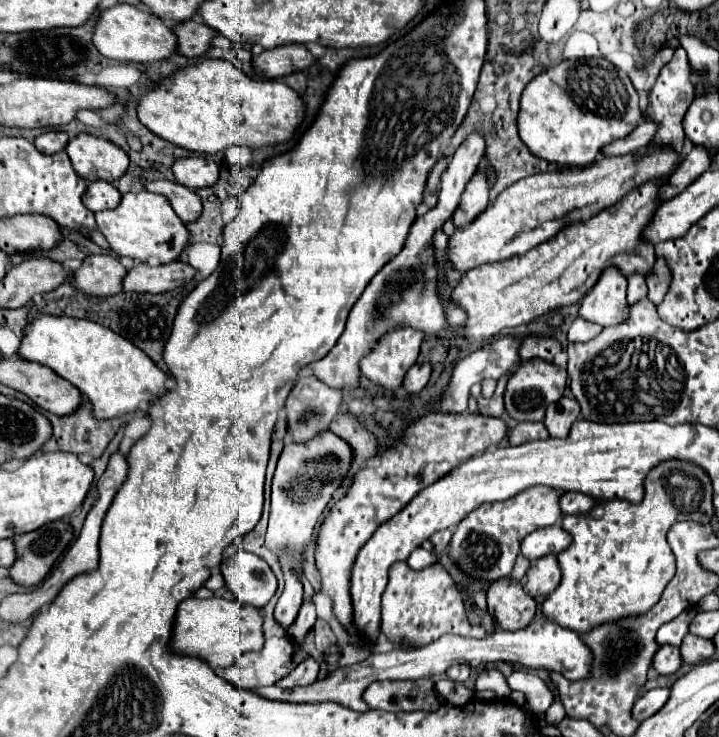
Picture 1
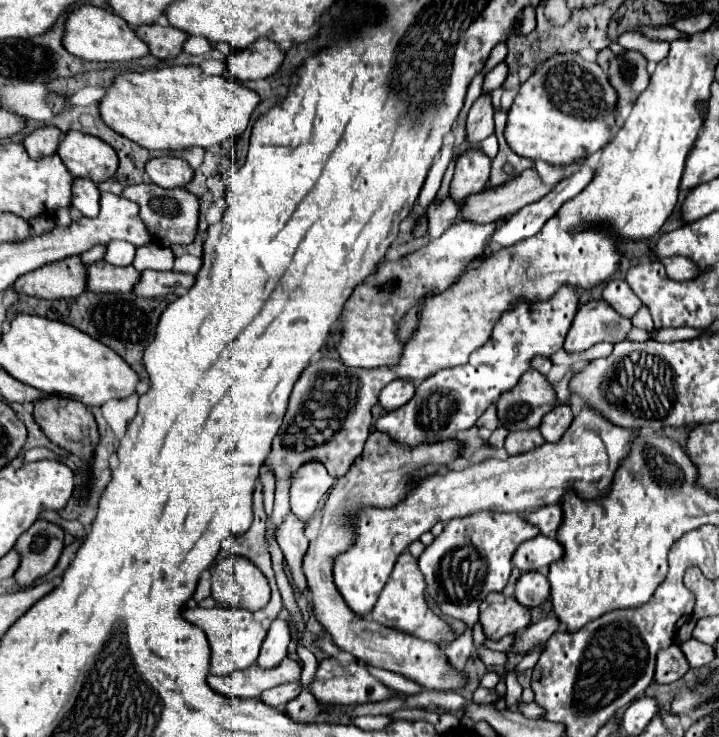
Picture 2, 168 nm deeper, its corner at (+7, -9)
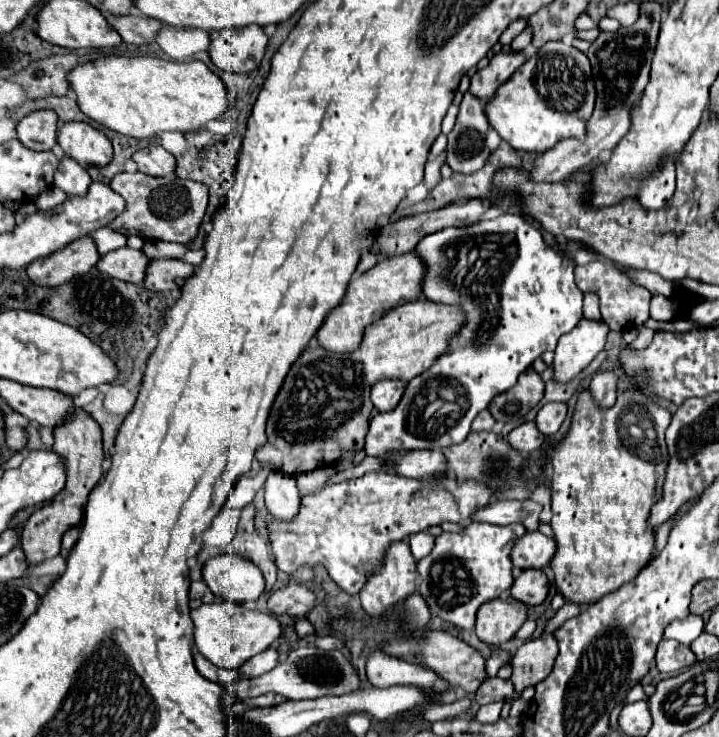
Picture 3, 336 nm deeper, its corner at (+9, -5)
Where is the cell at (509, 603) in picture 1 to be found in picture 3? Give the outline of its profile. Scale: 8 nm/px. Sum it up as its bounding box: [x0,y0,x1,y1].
[476,598,526,646]

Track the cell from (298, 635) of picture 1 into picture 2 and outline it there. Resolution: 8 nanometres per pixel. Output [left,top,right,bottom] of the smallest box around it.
[278,514,308,594]

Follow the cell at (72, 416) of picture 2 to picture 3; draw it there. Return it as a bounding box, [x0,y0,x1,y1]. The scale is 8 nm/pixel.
[20,408,104,566]

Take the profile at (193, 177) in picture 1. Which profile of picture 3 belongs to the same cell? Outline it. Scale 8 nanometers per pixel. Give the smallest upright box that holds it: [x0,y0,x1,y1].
[132,144,176,176]

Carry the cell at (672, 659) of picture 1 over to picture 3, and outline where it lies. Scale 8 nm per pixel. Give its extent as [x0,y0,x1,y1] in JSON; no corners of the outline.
[656,640,696,674]

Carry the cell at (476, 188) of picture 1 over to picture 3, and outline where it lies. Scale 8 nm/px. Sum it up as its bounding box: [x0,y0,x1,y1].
[446,92,490,174]

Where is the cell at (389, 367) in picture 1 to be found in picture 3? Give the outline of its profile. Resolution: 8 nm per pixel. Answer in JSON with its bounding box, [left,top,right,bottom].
[316,252,426,352]

